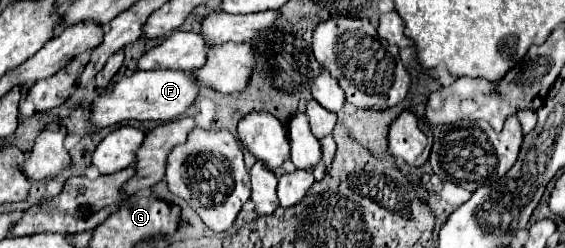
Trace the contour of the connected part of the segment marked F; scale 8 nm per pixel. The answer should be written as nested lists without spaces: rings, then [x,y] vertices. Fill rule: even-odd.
[[[135,71],[131,77],[121,77],[113,87],[105,89],[91,103],[89,123],[93,133],[111,127],[121,121],[173,121],[185,113],[185,109],[197,99],[201,85],[189,71]]]

